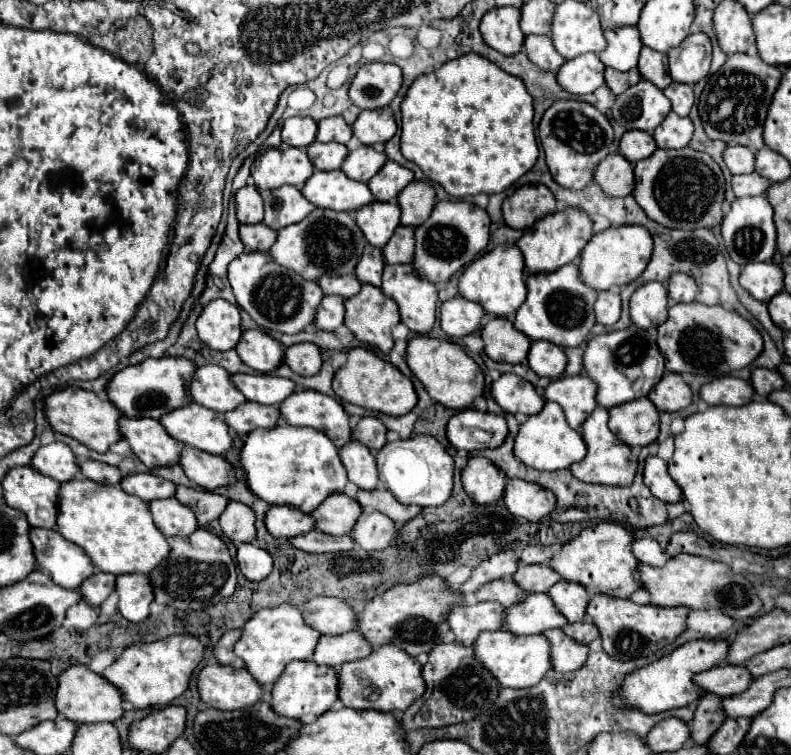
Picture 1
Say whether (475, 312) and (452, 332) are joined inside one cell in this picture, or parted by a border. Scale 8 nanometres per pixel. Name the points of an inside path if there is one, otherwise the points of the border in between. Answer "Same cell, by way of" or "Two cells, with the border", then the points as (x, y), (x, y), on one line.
Same cell, by way of (471, 324), (456, 324)

